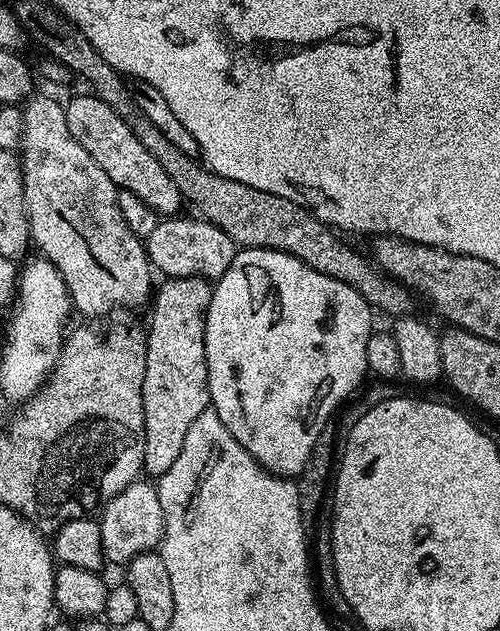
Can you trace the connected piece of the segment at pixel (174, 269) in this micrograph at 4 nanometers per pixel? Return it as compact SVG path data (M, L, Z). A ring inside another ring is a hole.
M167 215L157 223L157 228L145 238L147 258L152 266L164 274L164 278L204 277L212 283L219 280L225 271L229 271L229 263L233 263L237 246L221 227L203 220L198 215Z

